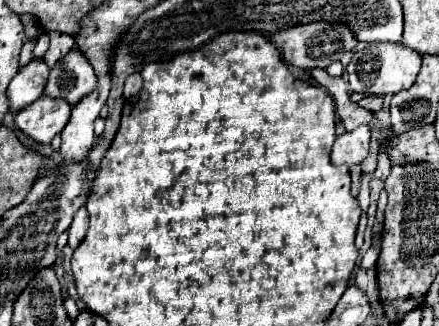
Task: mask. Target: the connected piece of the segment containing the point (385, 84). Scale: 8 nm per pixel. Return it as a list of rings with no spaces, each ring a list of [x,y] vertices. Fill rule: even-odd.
[[[393,42],[369,44],[365,50],[355,52],[345,68],[351,90],[367,96],[393,96],[401,90],[407,90],[415,82],[419,70],[421,70],[421,54],[403,44],[393,44]]]

